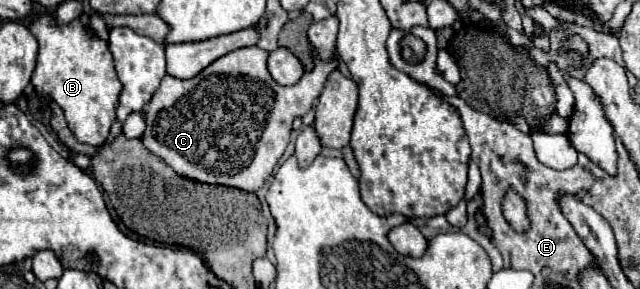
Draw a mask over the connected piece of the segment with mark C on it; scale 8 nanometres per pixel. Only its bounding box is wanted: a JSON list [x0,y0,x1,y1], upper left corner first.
[141,46,335,192]

